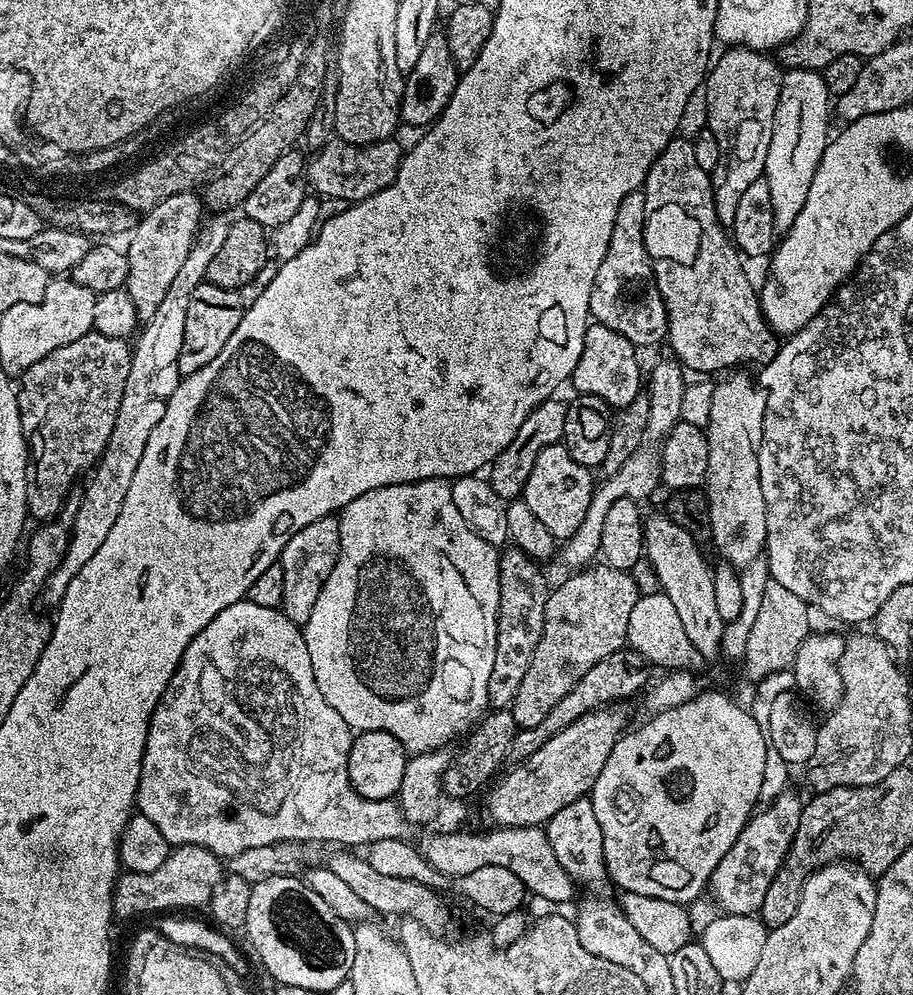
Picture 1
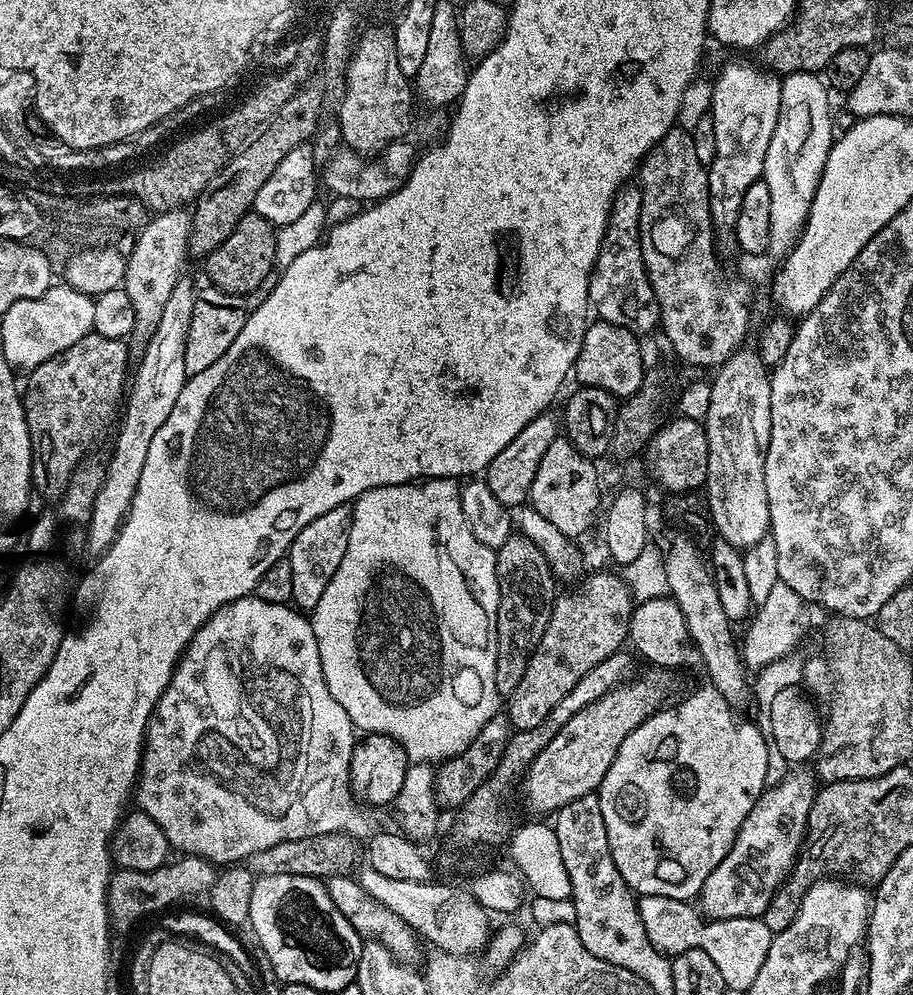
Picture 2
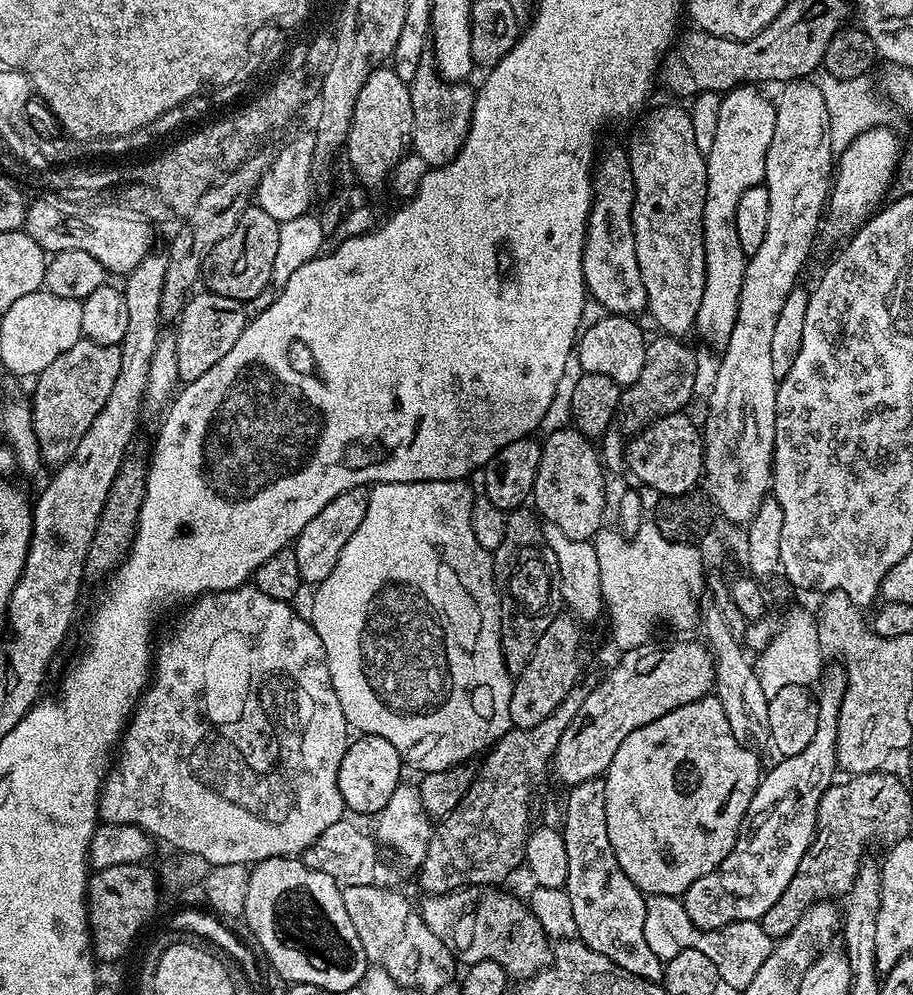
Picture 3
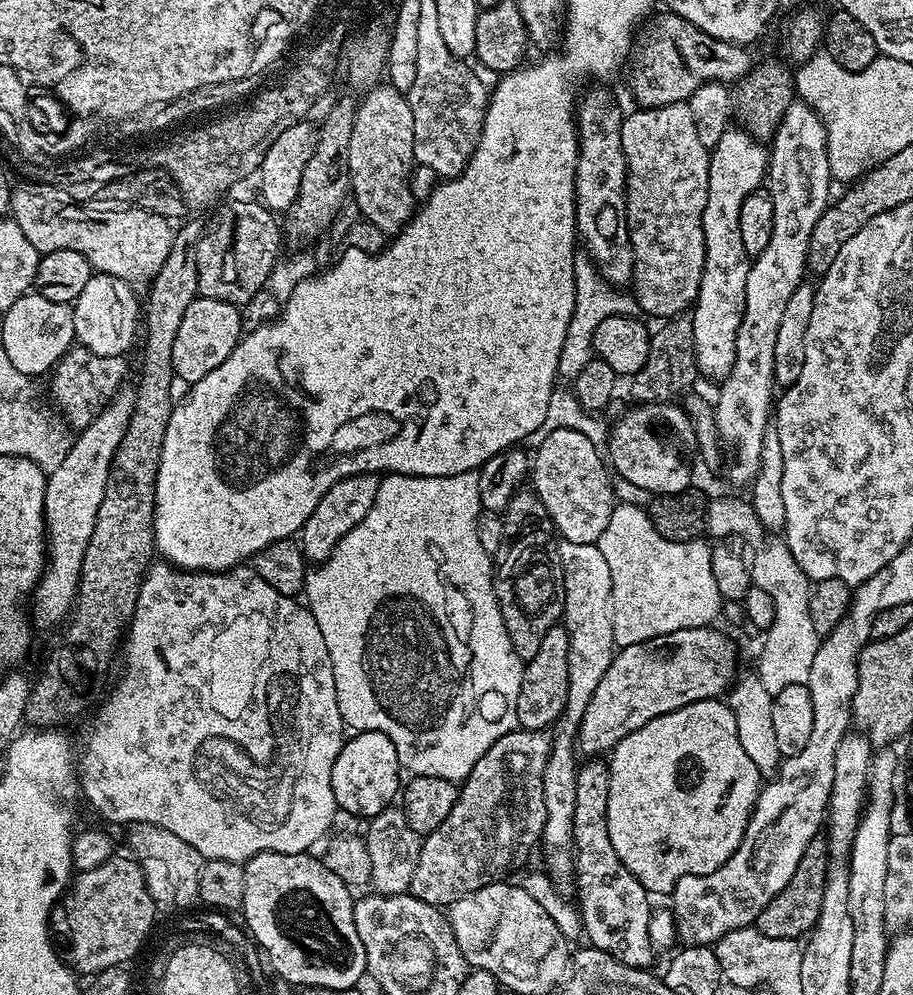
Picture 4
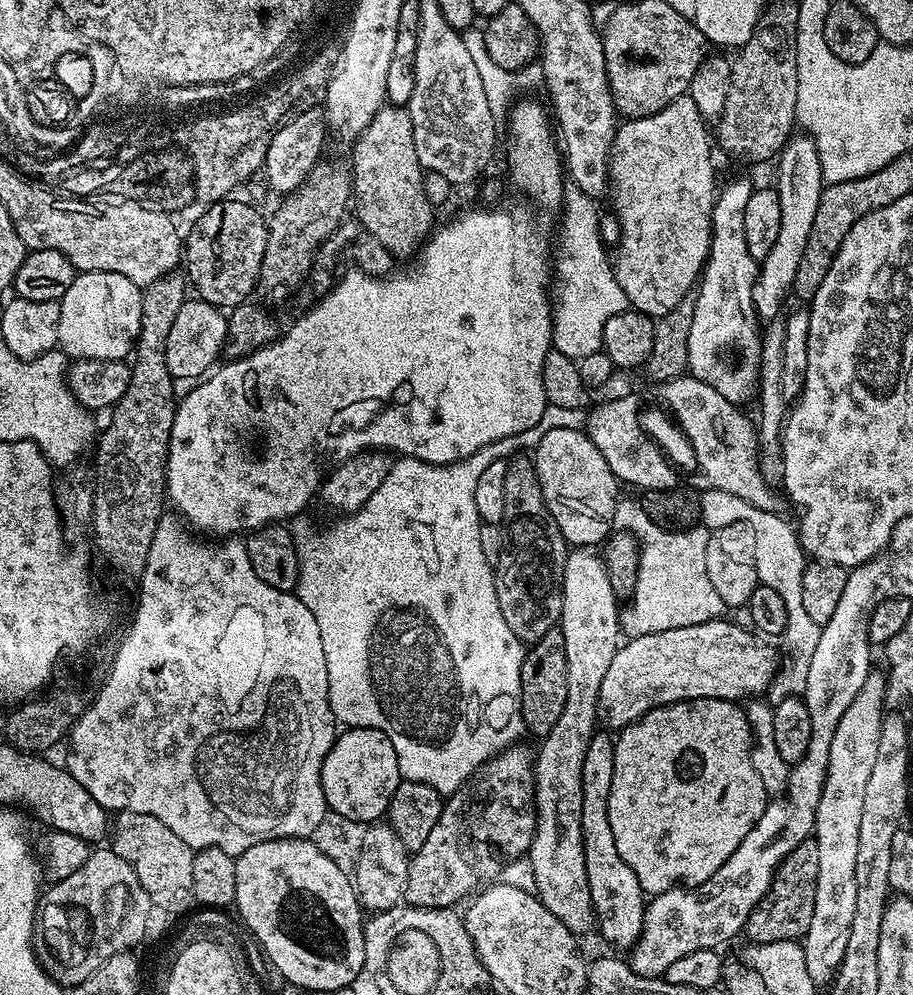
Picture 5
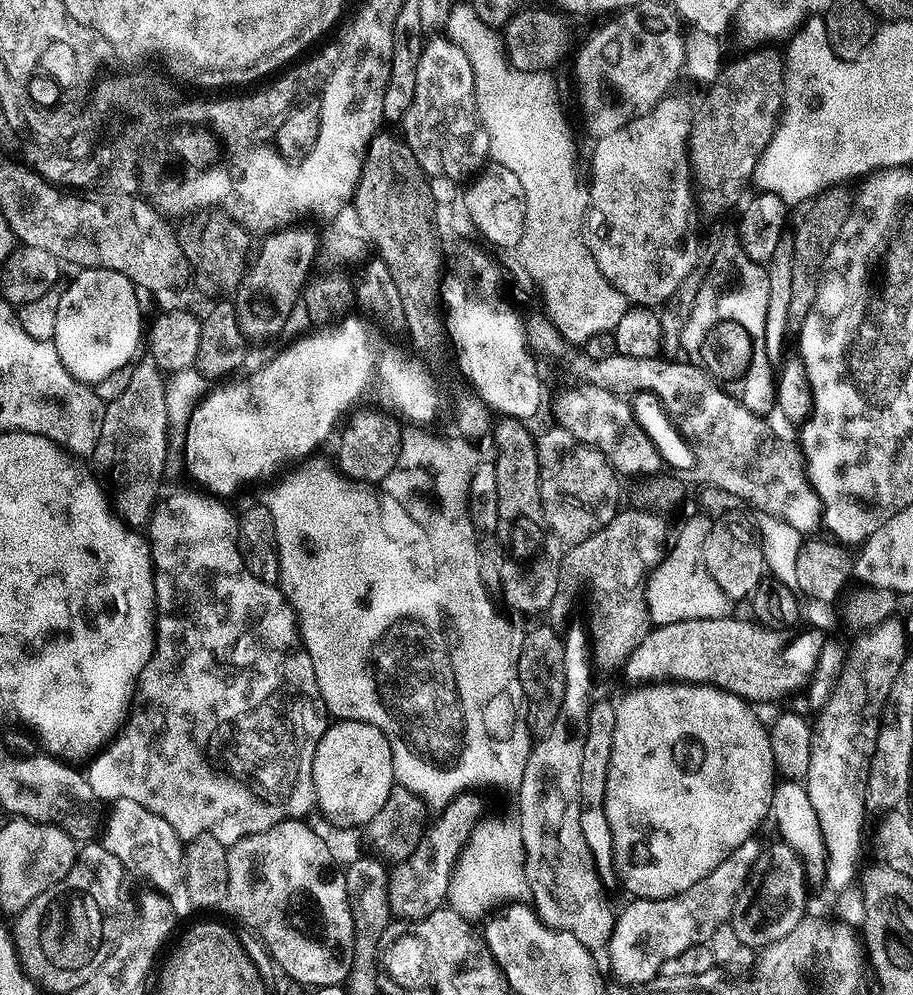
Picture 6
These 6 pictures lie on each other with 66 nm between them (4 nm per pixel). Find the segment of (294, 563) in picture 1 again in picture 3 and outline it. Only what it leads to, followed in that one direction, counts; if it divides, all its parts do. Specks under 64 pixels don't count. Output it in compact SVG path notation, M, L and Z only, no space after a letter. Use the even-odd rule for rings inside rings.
M351 488L326 502L326 506L322 506L322 510L318 510L318 514L314 514L306 526L302 526L294 541L294 551L298 558L298 574L305 585L315 586L330 578L330 570L338 566L342 546L346 546L346 542L350 542L350 534L362 526L367 505L368 492L364 488Z

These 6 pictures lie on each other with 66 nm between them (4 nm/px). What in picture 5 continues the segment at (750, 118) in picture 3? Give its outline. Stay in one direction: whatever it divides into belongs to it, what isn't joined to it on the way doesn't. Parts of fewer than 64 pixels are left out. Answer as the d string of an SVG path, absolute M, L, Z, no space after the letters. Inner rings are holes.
M740 176L721 187L712 207L712 241L708 263L695 289L697 305L689 334L691 375L714 386L722 398L741 402L758 388L758 317L752 301L758 275L758 262L746 250L746 202L754 191L746 177Z

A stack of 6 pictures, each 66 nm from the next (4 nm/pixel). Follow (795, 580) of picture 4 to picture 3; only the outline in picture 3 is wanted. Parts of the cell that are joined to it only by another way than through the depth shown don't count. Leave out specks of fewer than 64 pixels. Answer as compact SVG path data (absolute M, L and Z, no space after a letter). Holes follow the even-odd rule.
M796 610L787 614L782 622L782 629L778 628L766 647L759 651L753 668L762 690L770 699L787 685L798 684L806 687L815 685L824 672L823 660L815 615Z

